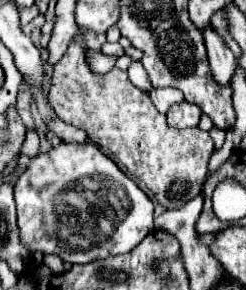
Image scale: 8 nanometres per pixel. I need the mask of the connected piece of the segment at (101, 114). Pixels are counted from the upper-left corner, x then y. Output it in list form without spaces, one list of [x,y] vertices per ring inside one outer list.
[[[79,27],[77,37],[69,45],[65,57],[55,65],[49,85],[49,103],[55,113],[69,125],[83,129],[91,143],[99,149],[113,153],[125,169],[139,179],[165,209],[177,209],[201,195],[203,183],[209,173],[209,159],[215,151],[207,131],[199,127],[173,129],[167,125],[151,97],[137,89],[125,71],[113,69],[105,75],[95,75],[85,63],[85,44],[102,46],[105,34],[97,34]]]

